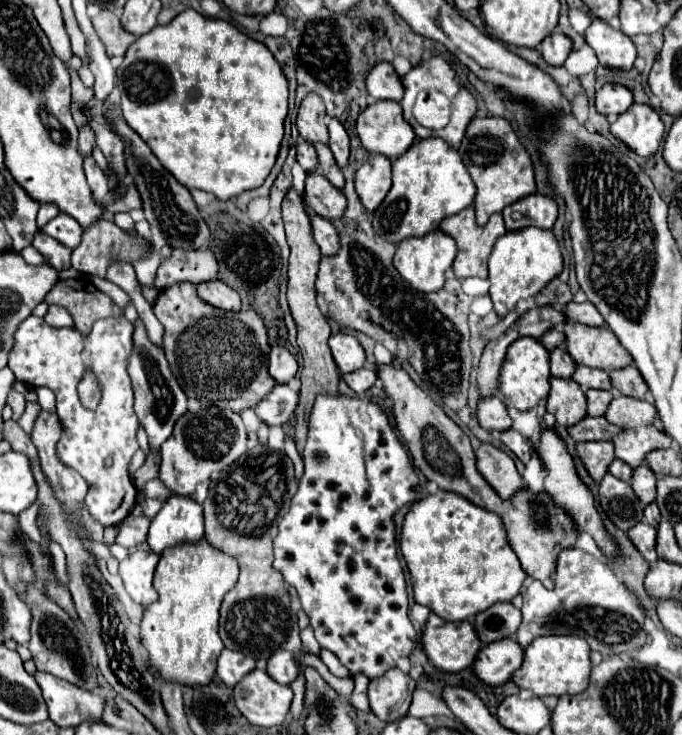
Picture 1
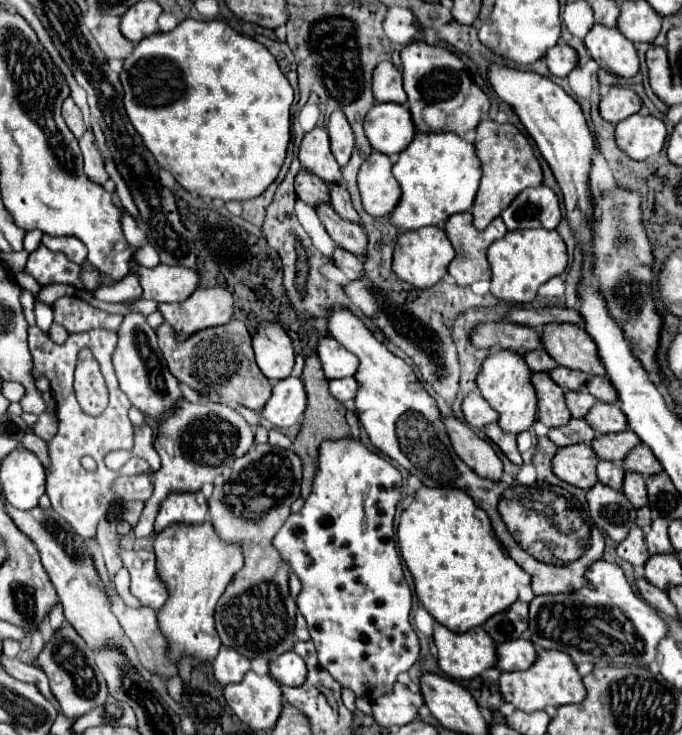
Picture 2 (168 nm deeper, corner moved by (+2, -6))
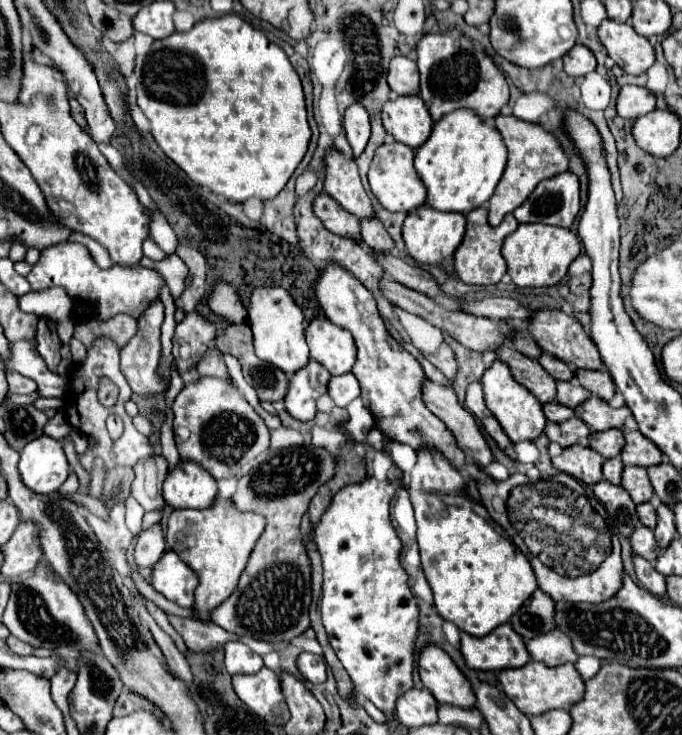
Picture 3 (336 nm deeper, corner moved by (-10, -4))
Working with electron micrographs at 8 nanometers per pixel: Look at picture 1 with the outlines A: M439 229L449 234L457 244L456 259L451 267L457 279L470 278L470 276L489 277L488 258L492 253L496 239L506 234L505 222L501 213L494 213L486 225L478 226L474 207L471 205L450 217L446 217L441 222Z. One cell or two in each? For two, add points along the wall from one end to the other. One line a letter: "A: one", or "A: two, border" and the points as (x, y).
A: one

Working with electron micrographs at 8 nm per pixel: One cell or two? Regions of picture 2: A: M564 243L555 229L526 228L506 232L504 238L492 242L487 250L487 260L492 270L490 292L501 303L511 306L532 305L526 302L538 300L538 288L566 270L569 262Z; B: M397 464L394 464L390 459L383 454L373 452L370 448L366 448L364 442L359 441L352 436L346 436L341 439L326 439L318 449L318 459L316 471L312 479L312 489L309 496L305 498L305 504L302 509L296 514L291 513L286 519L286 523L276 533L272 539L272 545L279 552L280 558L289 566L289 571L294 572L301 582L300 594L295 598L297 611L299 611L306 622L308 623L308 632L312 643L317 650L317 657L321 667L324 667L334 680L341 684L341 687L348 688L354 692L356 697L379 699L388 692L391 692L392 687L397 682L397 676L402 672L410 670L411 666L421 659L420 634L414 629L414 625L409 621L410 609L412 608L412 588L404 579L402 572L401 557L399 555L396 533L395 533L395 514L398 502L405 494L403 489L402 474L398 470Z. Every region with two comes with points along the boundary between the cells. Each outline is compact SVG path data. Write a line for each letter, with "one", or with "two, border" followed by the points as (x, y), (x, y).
A: one
B: one

